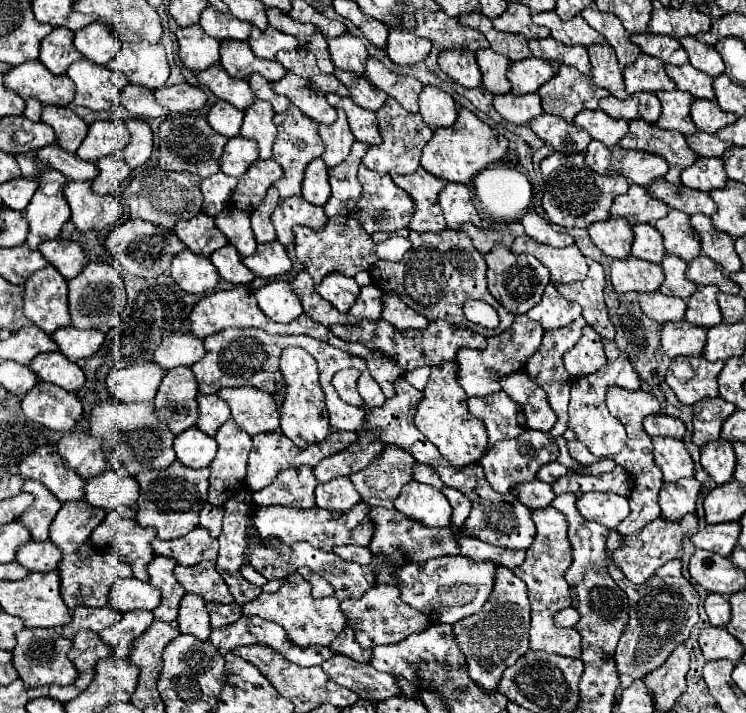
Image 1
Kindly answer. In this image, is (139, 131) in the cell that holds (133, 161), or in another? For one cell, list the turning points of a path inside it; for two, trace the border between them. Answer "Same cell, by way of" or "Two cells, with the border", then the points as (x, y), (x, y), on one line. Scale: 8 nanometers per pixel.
Same cell, by way of (144, 148)

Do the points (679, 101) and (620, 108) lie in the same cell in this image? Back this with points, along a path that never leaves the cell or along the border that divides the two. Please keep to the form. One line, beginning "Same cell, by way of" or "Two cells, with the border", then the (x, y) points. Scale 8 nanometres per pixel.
Two cells, with the border (656, 93), (656, 96), (660, 99), (661, 102), (661, 114), (658, 120), (656, 120), (656, 123)

